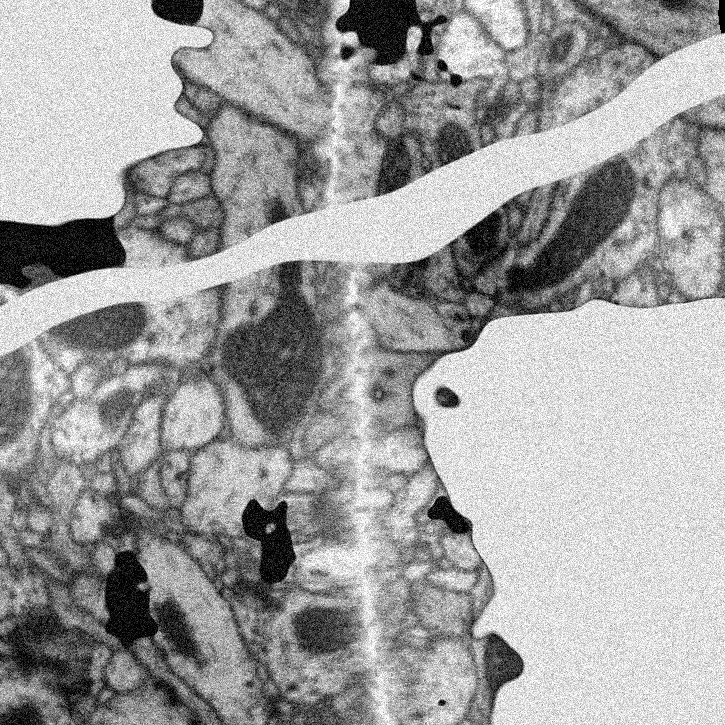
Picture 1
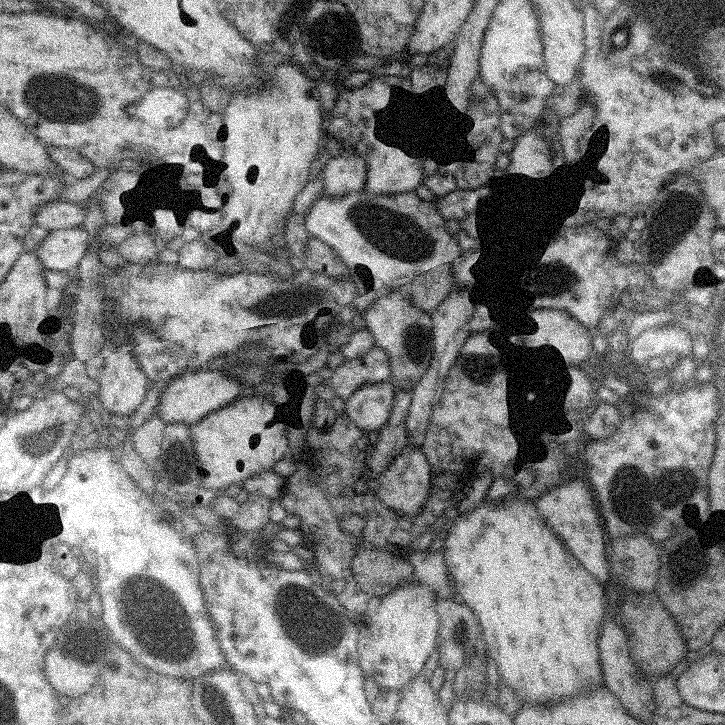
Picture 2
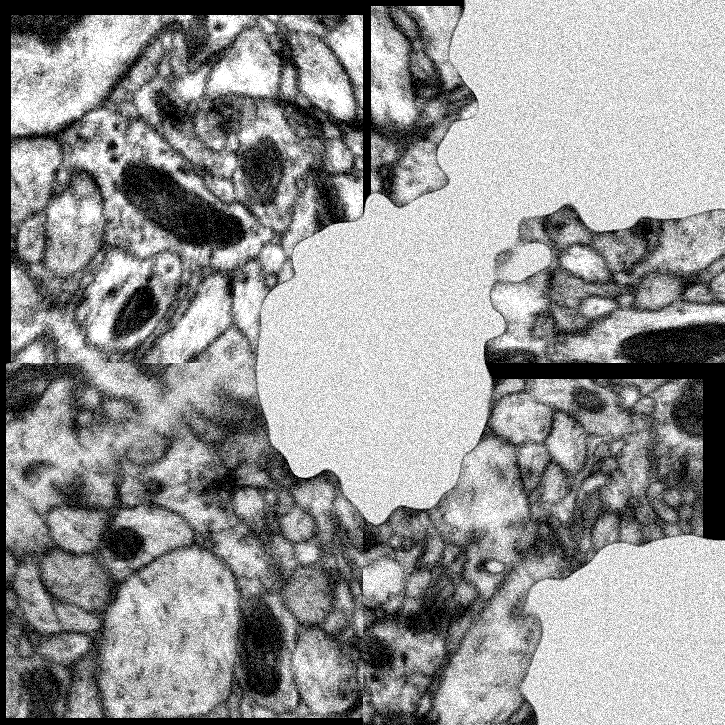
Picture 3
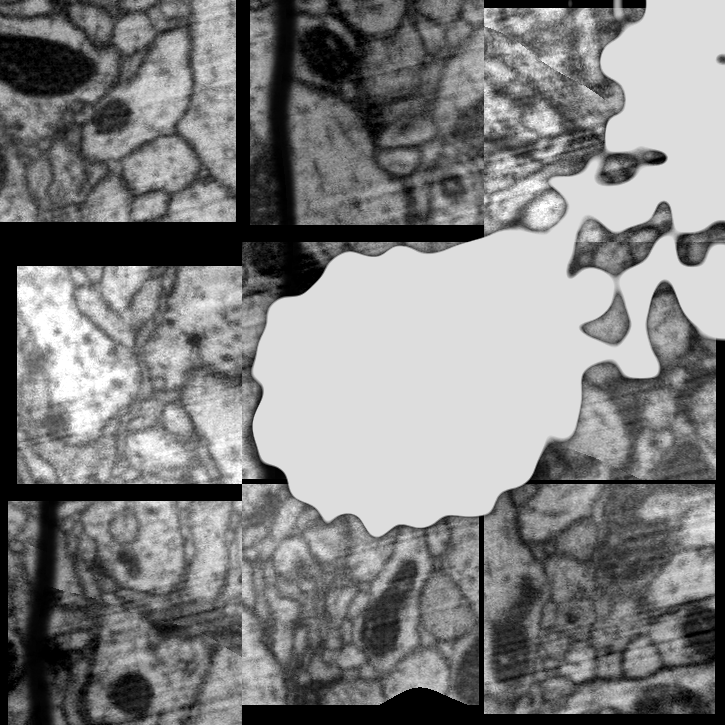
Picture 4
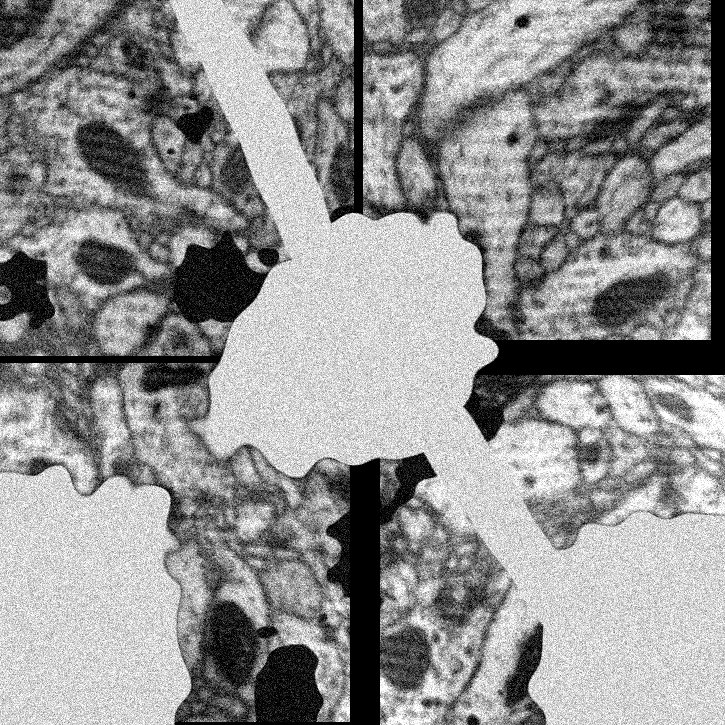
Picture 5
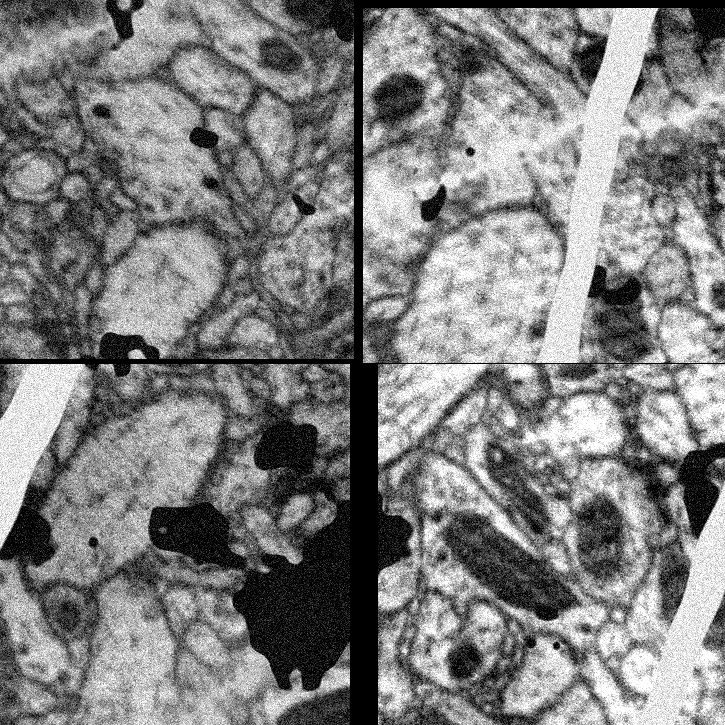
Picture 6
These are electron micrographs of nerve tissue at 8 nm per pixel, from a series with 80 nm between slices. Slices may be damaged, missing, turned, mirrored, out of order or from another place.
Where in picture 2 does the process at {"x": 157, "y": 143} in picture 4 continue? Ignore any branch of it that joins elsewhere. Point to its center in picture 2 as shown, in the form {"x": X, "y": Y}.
{"x": 186, "y": 399}

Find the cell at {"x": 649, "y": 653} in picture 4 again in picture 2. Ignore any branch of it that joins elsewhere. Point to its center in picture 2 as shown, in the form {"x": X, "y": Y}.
{"x": 369, "y": 408}

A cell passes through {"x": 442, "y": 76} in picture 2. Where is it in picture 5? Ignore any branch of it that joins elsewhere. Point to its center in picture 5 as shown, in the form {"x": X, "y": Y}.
{"x": 348, "y": 101}

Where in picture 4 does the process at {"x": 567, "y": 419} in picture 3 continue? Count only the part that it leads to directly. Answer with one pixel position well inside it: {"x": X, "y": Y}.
{"x": 104, "y": 215}

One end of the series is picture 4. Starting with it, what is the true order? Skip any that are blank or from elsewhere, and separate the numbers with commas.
4, 6, 3, 1, 5, 2

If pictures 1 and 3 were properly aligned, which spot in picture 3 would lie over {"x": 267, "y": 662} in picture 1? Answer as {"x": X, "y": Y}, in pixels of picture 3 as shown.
{"x": 428, "y": 686}

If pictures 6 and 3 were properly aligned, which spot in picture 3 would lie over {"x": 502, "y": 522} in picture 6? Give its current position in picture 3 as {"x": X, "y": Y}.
{"x": 180, "y": 175}

